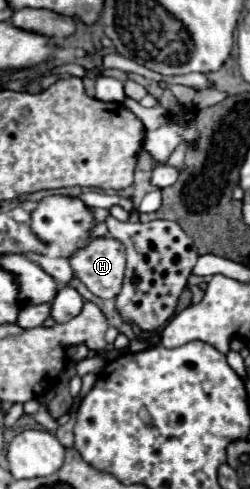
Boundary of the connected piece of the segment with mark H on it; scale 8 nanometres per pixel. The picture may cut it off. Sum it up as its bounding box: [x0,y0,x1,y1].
[70,238,124,298]

